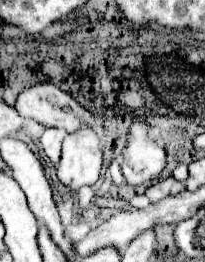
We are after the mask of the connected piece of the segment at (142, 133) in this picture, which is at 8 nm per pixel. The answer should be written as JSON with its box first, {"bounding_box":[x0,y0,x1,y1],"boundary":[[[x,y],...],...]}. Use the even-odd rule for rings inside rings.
{"bounding_box":[122,120,166,186],"boundary":[[[134,120],[128,130],[128,142],[122,160],[122,174],[128,184],[138,186],[160,176],[166,164],[166,152],[150,136],[148,122]]]}

